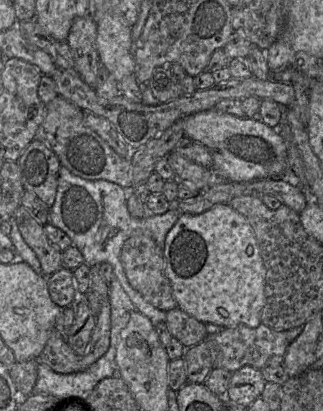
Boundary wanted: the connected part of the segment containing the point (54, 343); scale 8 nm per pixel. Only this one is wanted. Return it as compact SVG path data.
M53 329L38 363L47 365L57 373L71 374L81 371L81 358L69 347L60 333Z

